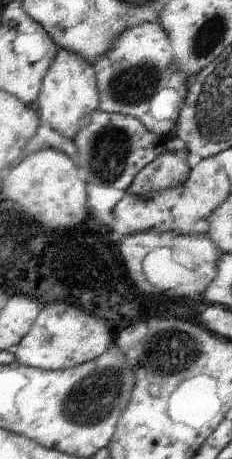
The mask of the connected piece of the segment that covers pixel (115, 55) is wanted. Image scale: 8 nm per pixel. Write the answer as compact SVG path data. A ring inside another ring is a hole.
M158 21L122 31L93 69L102 112L134 117L154 136L166 137L176 126L179 110L187 97L187 85L175 69L170 43Z

